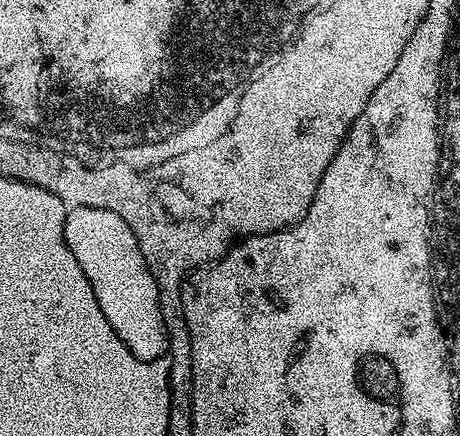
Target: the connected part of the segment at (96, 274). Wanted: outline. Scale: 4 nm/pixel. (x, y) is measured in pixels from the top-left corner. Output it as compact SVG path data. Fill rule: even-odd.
M75 207L67 213L63 233L66 245L93 288L102 314L133 358L143 363L160 361L170 349L170 340L161 314L159 287L128 223L104 208Z

